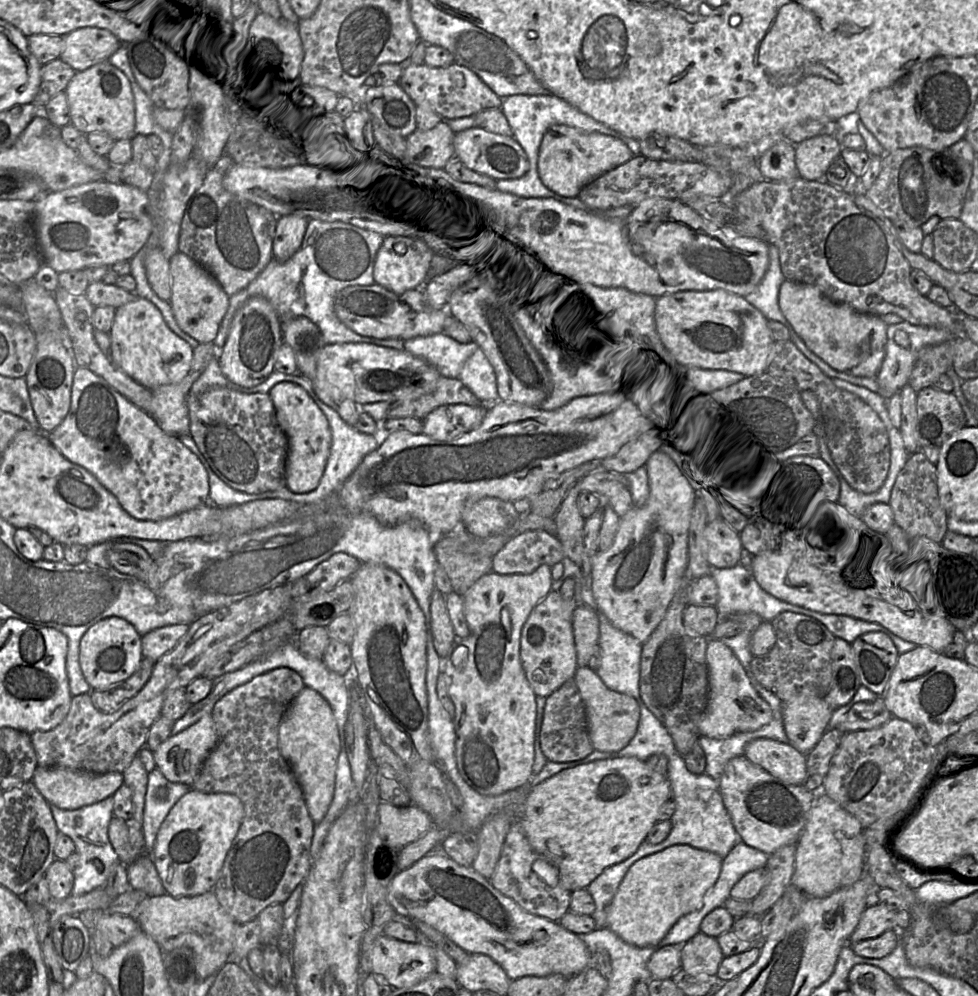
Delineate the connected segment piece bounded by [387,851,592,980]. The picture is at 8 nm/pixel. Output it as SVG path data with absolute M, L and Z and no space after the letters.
M433 851L400 871L389 885L387 899L396 913L428 924L467 953L490 957L511 980L553 974L570 978L592 966L592 955L578 935L565 930L558 922L528 913L494 888L490 880L477 873L473 867L461 866L441 852Z

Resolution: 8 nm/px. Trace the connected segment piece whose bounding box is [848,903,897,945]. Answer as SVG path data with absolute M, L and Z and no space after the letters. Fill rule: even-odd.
M870 903L864 910L857 927L850 935L848 944L876 938L887 930L896 929L896 910L889 909L882 903Z

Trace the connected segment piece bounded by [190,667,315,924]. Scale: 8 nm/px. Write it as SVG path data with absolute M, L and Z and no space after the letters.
M280 667L254 677L219 699L212 711L217 743L190 787L204 793L234 794L244 805L244 818L213 889L220 905L238 924L258 918L272 904L283 904L298 884L305 881L311 869L310 849L315 824L308 812L303 791L279 750L280 724L290 704L304 687L304 681L296 671Z

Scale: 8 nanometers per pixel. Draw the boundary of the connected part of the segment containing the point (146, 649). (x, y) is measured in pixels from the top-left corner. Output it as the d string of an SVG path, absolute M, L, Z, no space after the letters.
M188 624L168 625L141 636L143 657L157 662L176 646L189 627Z

